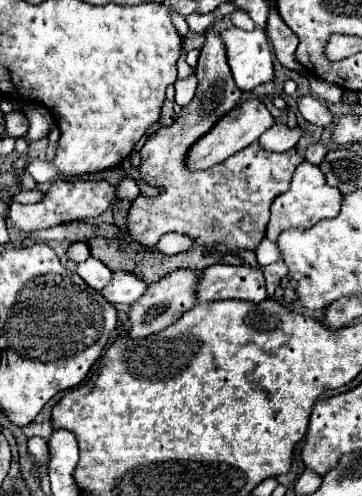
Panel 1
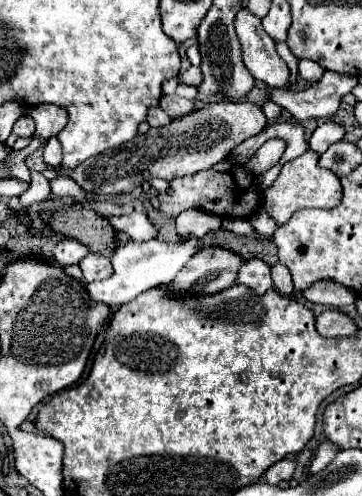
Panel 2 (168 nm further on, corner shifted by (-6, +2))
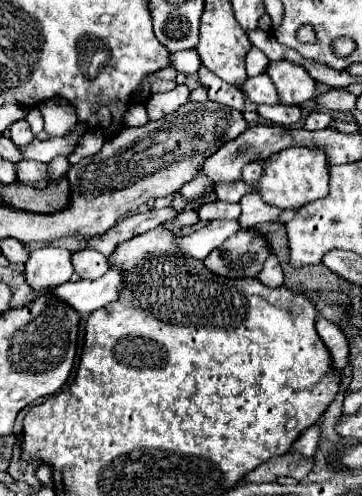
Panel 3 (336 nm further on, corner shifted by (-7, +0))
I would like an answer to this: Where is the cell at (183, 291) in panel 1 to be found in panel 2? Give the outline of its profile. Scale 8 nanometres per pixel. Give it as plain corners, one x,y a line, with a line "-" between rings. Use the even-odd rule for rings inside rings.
208,246
194,254
194,258
178,272
178,278
170,282
170,288
176,294
214,294
226,290
236,282
242,264
244,258
240,254
220,246

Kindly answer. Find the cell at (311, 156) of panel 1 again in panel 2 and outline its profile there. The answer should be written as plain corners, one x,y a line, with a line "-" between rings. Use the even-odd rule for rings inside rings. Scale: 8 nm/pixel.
326,120
326,122
322,122
322,124
314,130
314,134
312,134
312,138
310,138
310,150
322,154
322,152
326,152
326,148
328,148
330,144
342,140
342,136
344,136
344,126
338,124
338,122

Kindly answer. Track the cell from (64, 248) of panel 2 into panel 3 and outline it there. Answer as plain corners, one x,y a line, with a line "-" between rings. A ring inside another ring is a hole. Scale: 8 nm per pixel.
47,246
31,252
29,260
25,262
27,284
35,292
45,292
49,288
67,282
73,274
71,256
73,256
71,250
55,248
55,246

